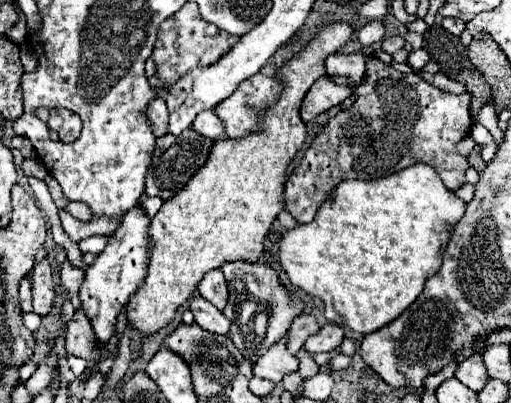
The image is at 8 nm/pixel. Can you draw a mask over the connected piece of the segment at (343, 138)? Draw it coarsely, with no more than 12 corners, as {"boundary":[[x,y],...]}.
{"boundary":[[375,55],[355,103],[287,179],[285,209],[313,221],[343,179],[431,165],[465,183],[465,91],[441,91]]}

